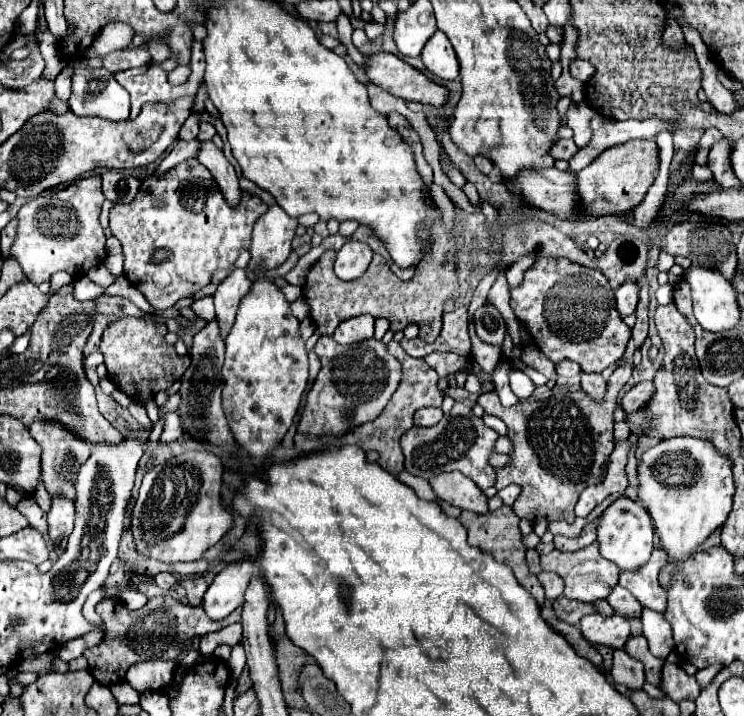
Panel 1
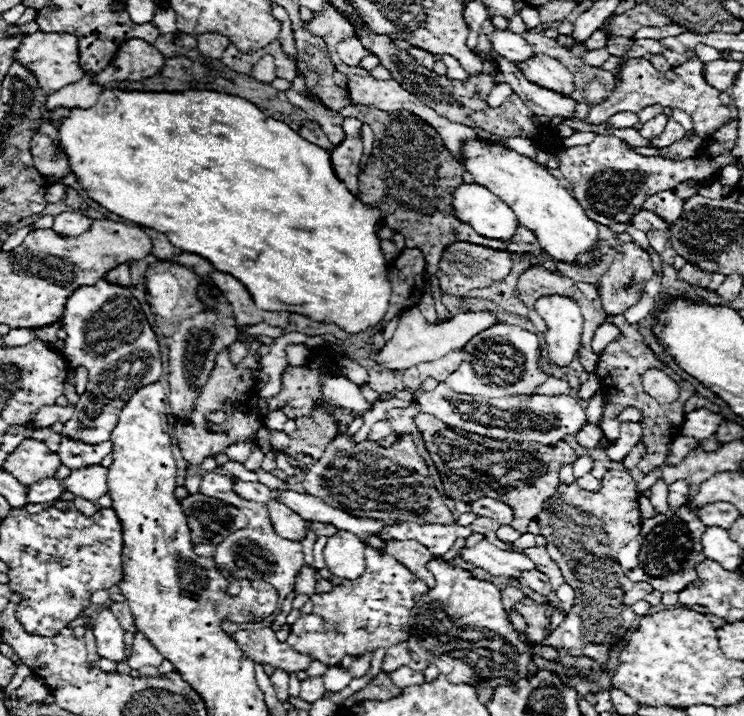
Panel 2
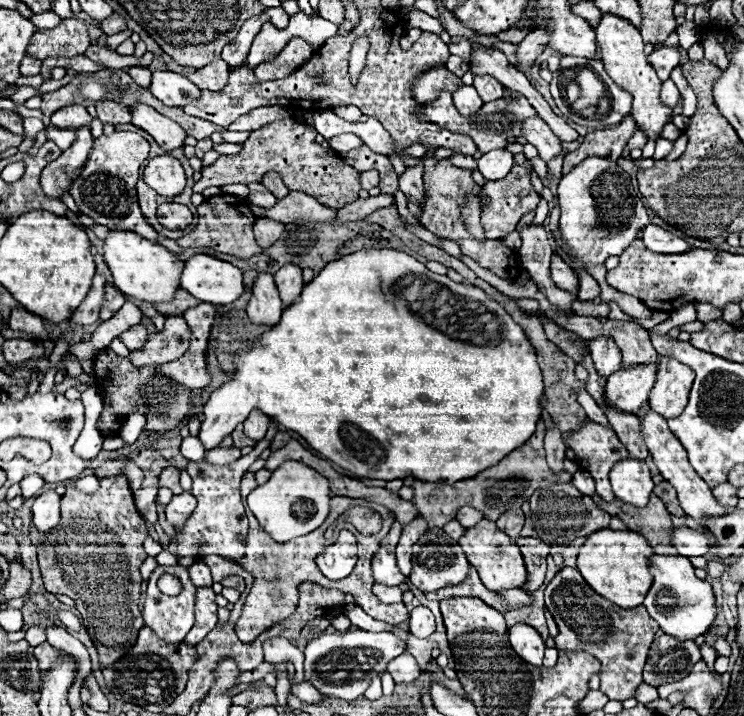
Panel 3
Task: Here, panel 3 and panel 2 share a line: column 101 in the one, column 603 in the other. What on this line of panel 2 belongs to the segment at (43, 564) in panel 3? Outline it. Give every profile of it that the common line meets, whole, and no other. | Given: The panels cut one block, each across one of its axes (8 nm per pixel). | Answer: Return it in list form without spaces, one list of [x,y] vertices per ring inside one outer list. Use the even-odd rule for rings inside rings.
[[[620,470],[606,472],[600,492],[588,492],[576,482],[560,482],[556,494],[544,502],[542,512],[538,512],[538,522],[556,530],[558,538],[550,540],[562,552],[550,556],[562,570],[564,580],[568,580],[576,592],[576,610],[566,614],[546,642],[556,650],[564,650],[572,656],[588,656],[598,664],[604,664],[608,660],[608,648],[622,640],[636,620],[636,614],[632,612],[634,602],[654,590],[648,582],[632,582],[616,562],[618,552],[640,536],[642,518],[636,482],[628,472]]]

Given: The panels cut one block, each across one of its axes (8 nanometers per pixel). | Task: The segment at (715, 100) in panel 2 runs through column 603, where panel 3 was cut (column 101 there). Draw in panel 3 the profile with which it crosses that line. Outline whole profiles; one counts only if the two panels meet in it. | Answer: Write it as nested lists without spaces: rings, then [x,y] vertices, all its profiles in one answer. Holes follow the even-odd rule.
[[[104,100],[96,104],[96,110],[102,124],[130,124],[130,108],[124,104]]]

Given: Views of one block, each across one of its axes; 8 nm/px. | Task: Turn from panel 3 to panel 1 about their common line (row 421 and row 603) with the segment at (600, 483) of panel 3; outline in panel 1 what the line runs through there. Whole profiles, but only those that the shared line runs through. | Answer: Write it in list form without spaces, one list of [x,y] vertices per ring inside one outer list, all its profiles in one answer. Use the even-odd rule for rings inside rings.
[[[596,542],[582,548],[582,550],[578,550],[578,552],[552,550],[550,554],[544,554],[540,558],[540,562],[542,562],[542,570],[552,570],[564,580],[564,596],[572,598],[572,600],[592,604],[598,598],[606,598],[606,594],[610,594],[612,586],[618,584],[620,568],[614,566],[614,562],[608,562],[606,558],[600,556]]]

